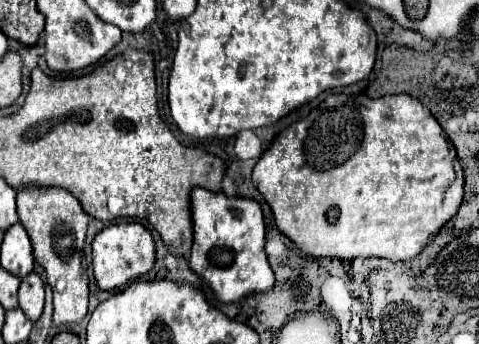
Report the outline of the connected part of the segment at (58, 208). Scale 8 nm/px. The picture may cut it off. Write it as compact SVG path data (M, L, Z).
M61 188L51 190L19 190L17 192L17 214L19 222L27 230L35 262L45 270L47 282L53 288L53 324L71 328L79 324L87 314L89 302L89 276L87 264L83 260L85 234L89 216L83 212L75 196Z

